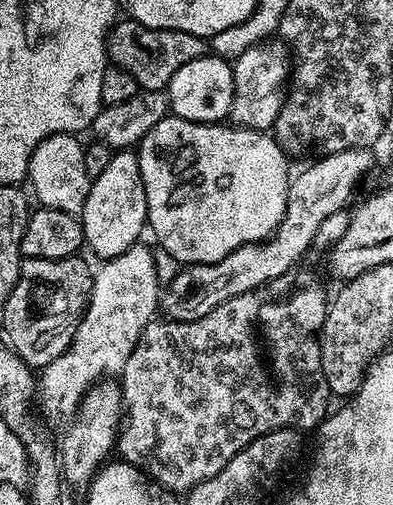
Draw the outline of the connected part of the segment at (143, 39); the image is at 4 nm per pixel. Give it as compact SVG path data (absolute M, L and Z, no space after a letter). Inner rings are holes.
M124 19L112 26L109 31L107 48L110 62L116 68L127 71L131 79L137 81L138 86L145 91L168 90L171 79L179 67L191 63L191 59L199 59L206 56L206 38L196 37L187 31L175 31L174 29L152 29L143 27L132 19Z

